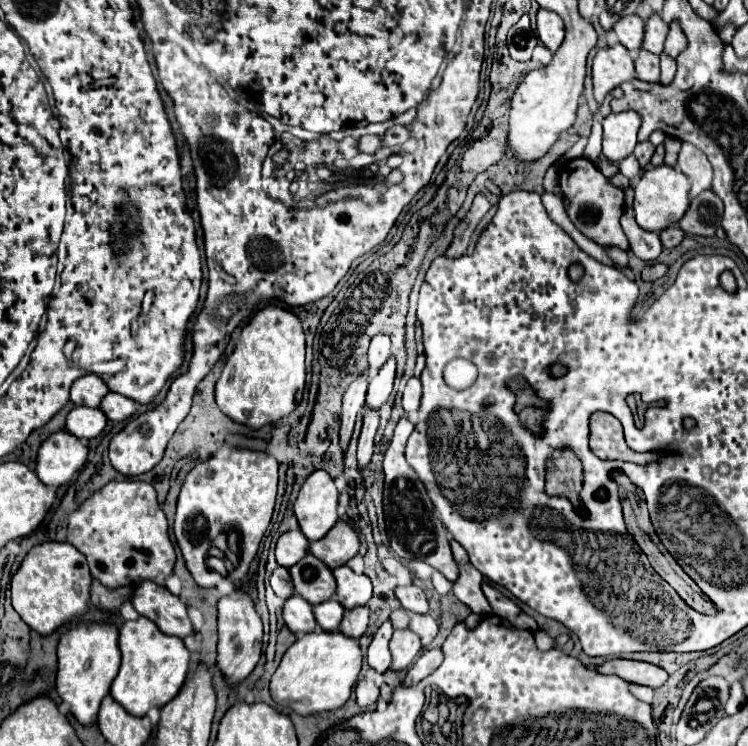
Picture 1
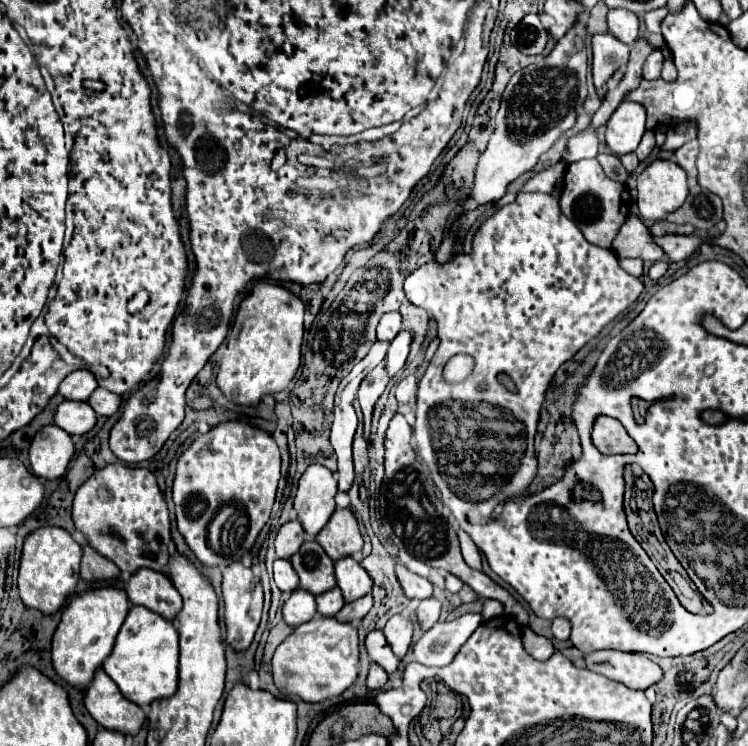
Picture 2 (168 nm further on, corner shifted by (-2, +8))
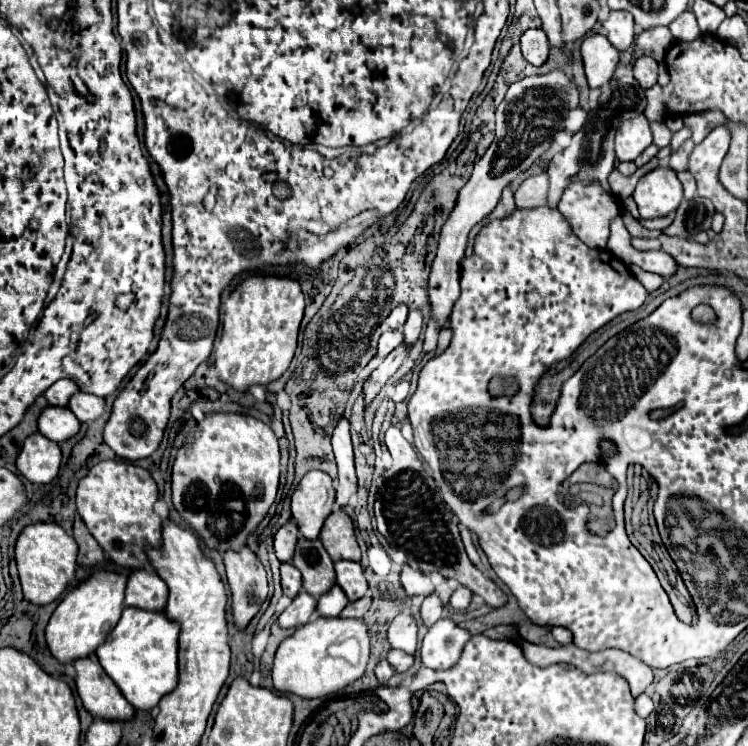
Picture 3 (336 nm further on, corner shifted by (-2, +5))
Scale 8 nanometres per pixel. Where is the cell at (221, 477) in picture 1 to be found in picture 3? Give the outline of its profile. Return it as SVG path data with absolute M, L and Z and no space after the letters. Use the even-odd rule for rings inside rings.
M210 412L186 436L172 466L172 502L206 546L238 550L268 514L280 478L278 438L268 424L234 412Z

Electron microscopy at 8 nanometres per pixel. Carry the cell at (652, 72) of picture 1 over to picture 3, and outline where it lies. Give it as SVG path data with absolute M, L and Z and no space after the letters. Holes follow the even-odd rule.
M642 56L636 60L634 64L634 78L638 80L638 84L648 90L656 84L658 80L658 62L652 60L650 56Z

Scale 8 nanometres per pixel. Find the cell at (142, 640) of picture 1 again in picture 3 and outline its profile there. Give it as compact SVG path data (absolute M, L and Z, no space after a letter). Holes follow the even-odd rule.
M124 608L120 622L108 634L104 644L96 650L98 660L106 674L116 682L124 698L136 708L136 710L152 710L158 706L160 698L168 694L178 684L178 632L180 624L172 622L164 612L148 612L140 608Z

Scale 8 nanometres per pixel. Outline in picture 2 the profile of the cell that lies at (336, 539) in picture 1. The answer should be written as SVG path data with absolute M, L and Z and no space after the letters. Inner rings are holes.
M336 509L326 527L316 535L316 543L336 563L342 557L362 551L362 535L350 509Z

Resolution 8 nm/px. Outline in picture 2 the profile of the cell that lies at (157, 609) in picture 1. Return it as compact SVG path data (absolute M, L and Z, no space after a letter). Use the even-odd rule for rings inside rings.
M152 569L136 571L126 583L126 593L134 605L148 607L168 621L182 611L182 597L170 577Z

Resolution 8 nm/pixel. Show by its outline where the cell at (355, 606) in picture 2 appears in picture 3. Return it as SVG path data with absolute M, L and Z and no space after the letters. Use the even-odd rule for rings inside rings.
M364 596L364 598L356 600L356 602L350 602L350 604L342 610L340 616L342 616L342 618L362 618L362 616L368 612L370 604L372 604L372 598L370 598L370 596Z

